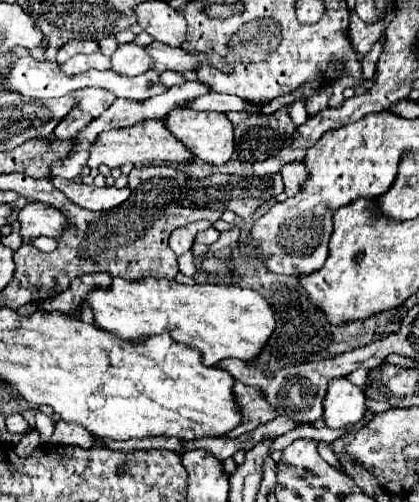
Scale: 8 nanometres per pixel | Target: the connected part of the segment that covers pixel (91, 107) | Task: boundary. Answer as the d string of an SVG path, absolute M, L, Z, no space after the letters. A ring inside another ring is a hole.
M82 88L82 90L74 90L70 94L72 98L78 100L78 108L82 112L88 112L90 116L100 116L104 110L110 108L110 104L116 100L110 92L100 90L100 88Z

